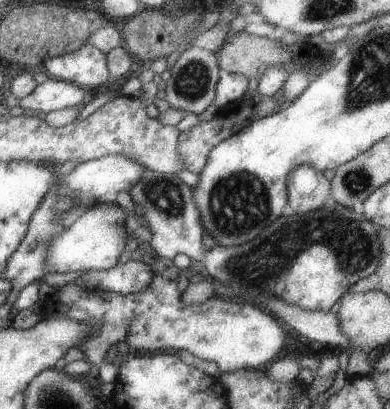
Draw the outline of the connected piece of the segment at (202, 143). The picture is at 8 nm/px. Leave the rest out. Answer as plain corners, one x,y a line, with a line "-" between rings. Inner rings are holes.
256,88
251,93
244,93
240,98
239,103
224,106
224,108
218,110
218,112
216,112
216,114
210,120
198,121
195,126
179,132
176,152
182,161
183,168
189,173
198,174
206,162
206,155
210,152
210,149
215,144
218,144
225,138
228,138
231,134
242,130
242,128
244,128
244,126
246,126
248,123
274,114
276,111
280,110
280,108
283,108
281,106
282,102
282,89
278,89
275,92
275,95
266,96
260,94

